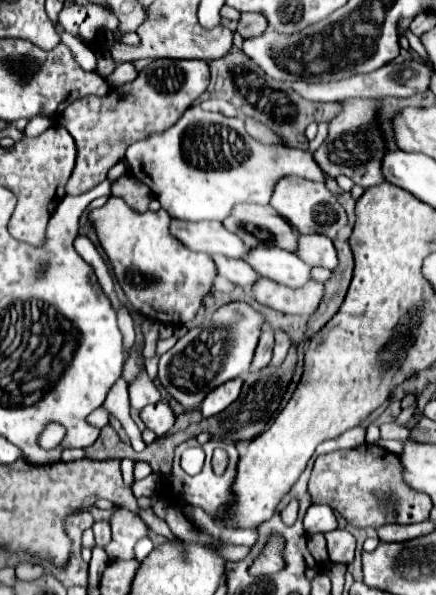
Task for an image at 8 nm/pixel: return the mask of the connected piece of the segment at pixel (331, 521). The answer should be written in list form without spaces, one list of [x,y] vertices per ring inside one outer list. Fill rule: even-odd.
[[[309,506],[305,514],[305,530],[307,534],[317,534],[317,532],[329,532],[337,528],[337,520],[331,514],[329,506]]]

